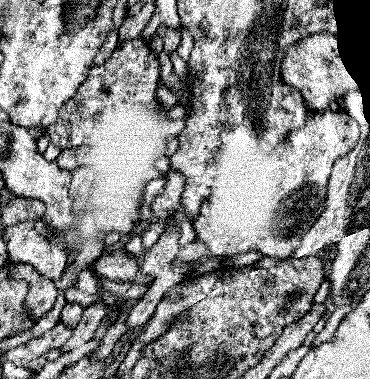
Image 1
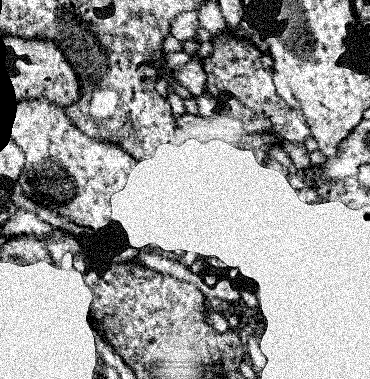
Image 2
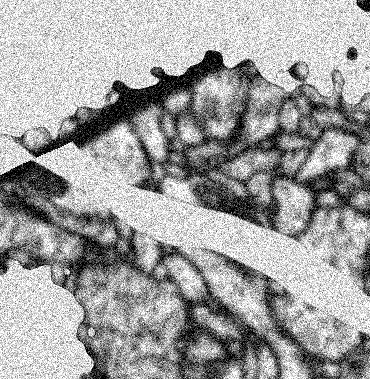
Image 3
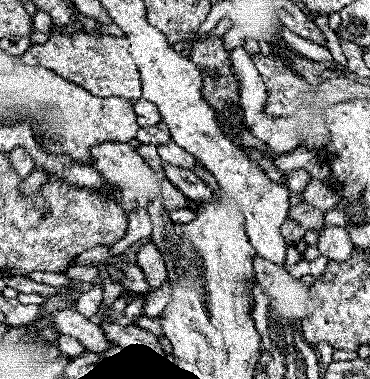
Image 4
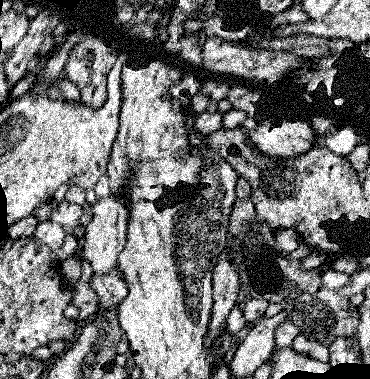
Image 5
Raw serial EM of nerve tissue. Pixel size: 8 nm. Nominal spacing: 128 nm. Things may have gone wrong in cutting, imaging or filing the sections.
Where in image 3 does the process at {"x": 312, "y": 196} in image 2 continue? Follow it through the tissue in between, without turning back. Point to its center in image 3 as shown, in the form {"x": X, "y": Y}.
{"x": 292, "y": 162}

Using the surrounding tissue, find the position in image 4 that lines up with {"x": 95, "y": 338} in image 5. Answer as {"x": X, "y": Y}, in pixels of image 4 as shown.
{"x": 290, "y": 347}

